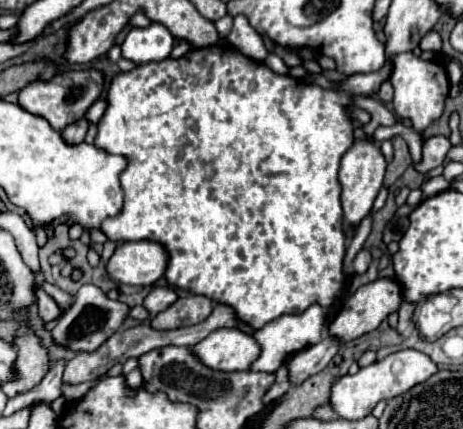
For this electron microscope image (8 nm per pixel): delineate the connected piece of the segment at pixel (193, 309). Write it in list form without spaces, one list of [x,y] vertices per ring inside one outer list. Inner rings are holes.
[[[189,294],[185,298],[179,298],[167,310],[159,312],[155,318],[151,318],[151,328],[175,330],[183,326],[193,326],[203,322],[211,314],[211,310],[213,310],[213,302],[207,296]]]

